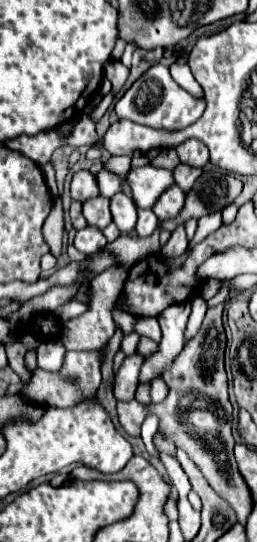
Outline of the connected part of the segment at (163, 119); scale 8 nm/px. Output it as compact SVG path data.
M154 63L124 95L116 101L114 111L120 119L134 121L138 125L146 125L162 131L180 131L192 125L204 113L204 99L194 99L186 93L172 77L166 65Z

